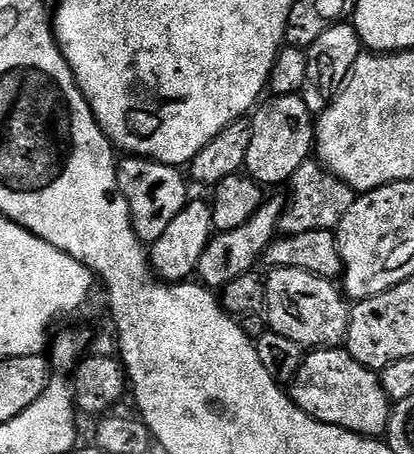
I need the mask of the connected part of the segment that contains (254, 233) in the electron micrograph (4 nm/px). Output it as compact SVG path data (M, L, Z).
M269 196L261 208L242 227L225 233L217 232L200 260L199 280L209 289L221 291L239 276L251 274L256 269L254 268L256 261L258 265L268 246L277 236L280 228L280 216L284 214L285 204L286 201L283 196L272 198Z

